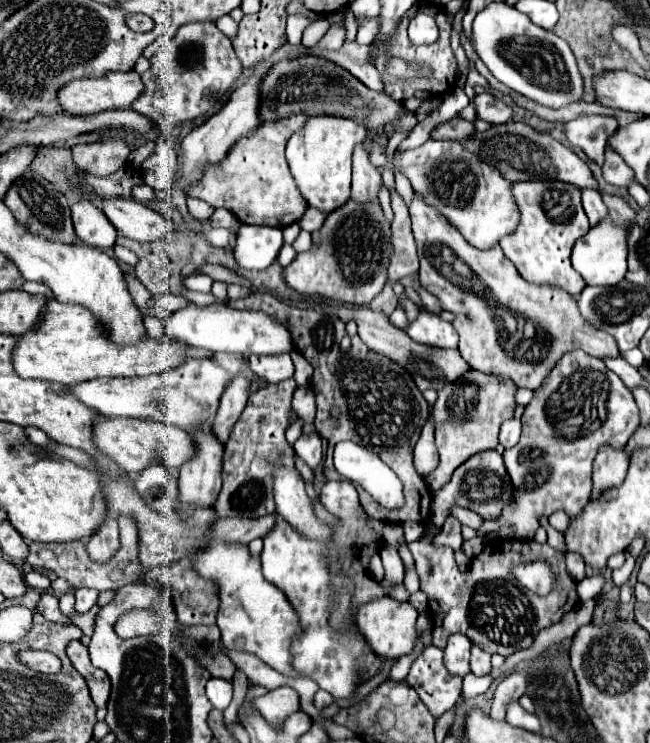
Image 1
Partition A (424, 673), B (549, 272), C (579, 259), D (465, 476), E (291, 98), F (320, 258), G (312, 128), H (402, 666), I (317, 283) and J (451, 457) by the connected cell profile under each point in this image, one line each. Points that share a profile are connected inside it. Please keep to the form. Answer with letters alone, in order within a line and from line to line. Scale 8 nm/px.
A
B
C
D
E
F I
G
H
J

